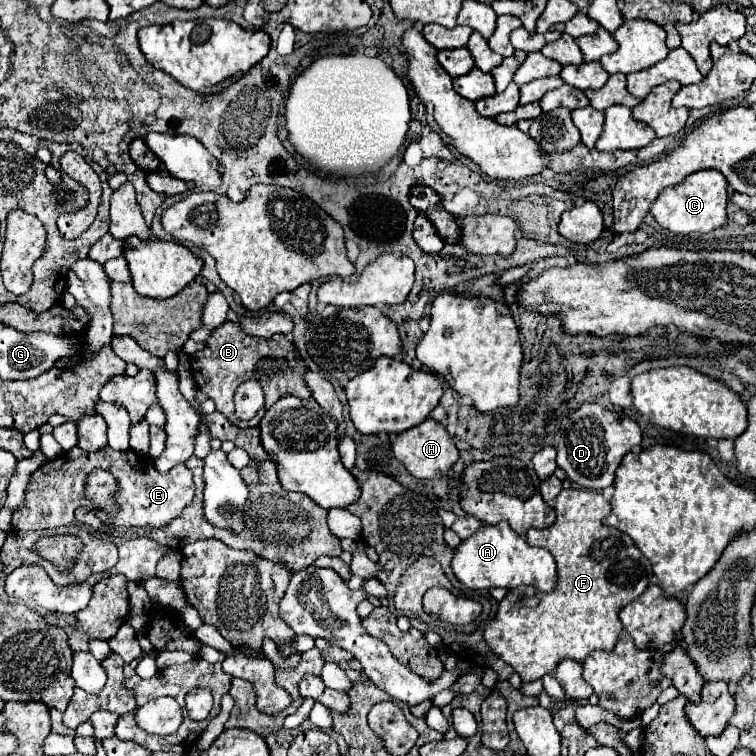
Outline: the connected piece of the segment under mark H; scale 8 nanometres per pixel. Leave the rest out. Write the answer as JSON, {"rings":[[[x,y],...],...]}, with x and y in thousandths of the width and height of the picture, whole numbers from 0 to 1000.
{"rings":[[[563,554],[553,565],[526,573],[524,581],[519,583],[519,599],[540,620],[540,626],[548,628],[550,634],[587,631],[595,623],[595,618],[606,610],[606,594],[601,589],[601,581],[574,554]]]}

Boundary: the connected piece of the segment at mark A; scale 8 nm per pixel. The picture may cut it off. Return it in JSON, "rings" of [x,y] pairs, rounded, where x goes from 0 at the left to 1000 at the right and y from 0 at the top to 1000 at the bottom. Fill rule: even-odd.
{"rings":[[[661,689],[659,694],[638,694],[638,700],[614,713],[601,726],[598,755],[619,779],[680,779],[685,774],[704,774],[712,782],[725,784],[735,776],[735,745],[728,729],[698,721],[696,713],[680,705],[669,689]]]}

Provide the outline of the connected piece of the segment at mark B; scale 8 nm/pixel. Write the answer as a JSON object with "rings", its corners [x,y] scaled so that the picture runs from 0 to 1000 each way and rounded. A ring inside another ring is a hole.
{"rings":[[[299,425],[296,430],[280,438],[278,448],[272,451],[272,459],[251,472],[251,483],[254,483],[254,499],[259,504],[259,512],[286,533],[286,544],[291,544],[307,562],[320,567],[339,565],[349,544],[354,544],[376,522],[392,522],[399,528],[410,525],[410,517],[399,504],[399,488],[405,488],[402,478],[394,475],[389,454],[378,448],[378,443],[362,443],[352,451],[341,451],[341,446],[325,446],[325,440],[320,440],[315,427]],[[352,470],[368,470],[368,472],[360,475]],[[328,501],[339,501],[344,507],[352,522],[352,533],[331,557],[315,557],[310,549],[307,525],[312,512]]]}

